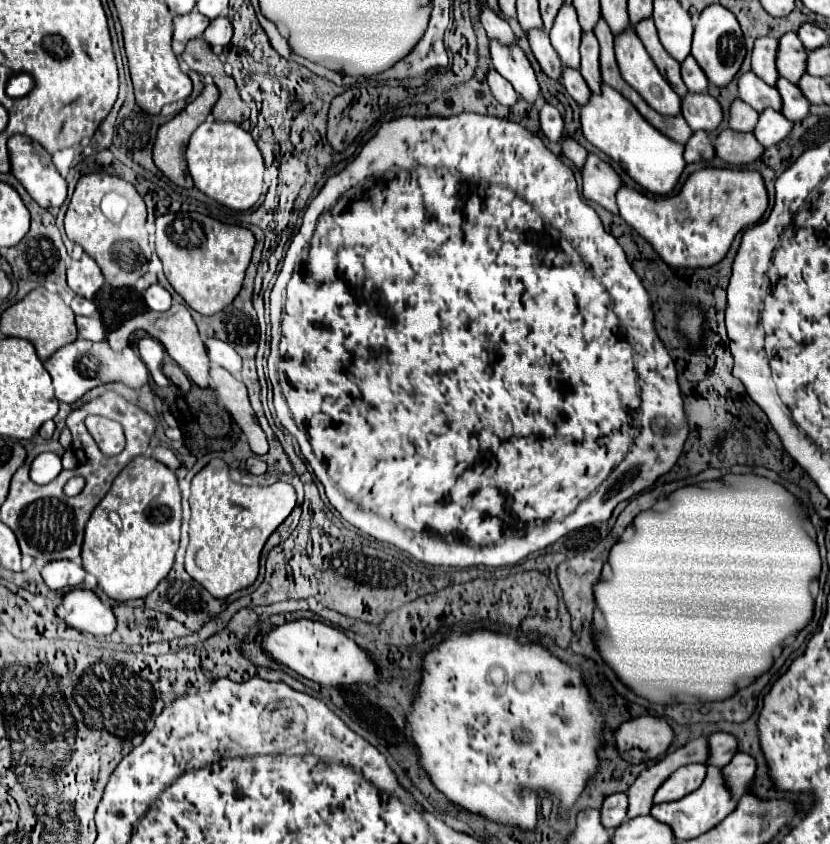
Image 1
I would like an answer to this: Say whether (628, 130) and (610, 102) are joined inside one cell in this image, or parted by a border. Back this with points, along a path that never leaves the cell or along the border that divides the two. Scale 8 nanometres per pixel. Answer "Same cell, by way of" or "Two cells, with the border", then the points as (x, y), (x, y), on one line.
Same cell, by way of (621, 115)

